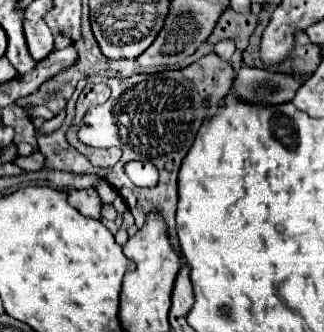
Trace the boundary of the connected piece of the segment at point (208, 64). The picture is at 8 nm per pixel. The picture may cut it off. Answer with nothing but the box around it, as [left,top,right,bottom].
[79,53,233,247]

